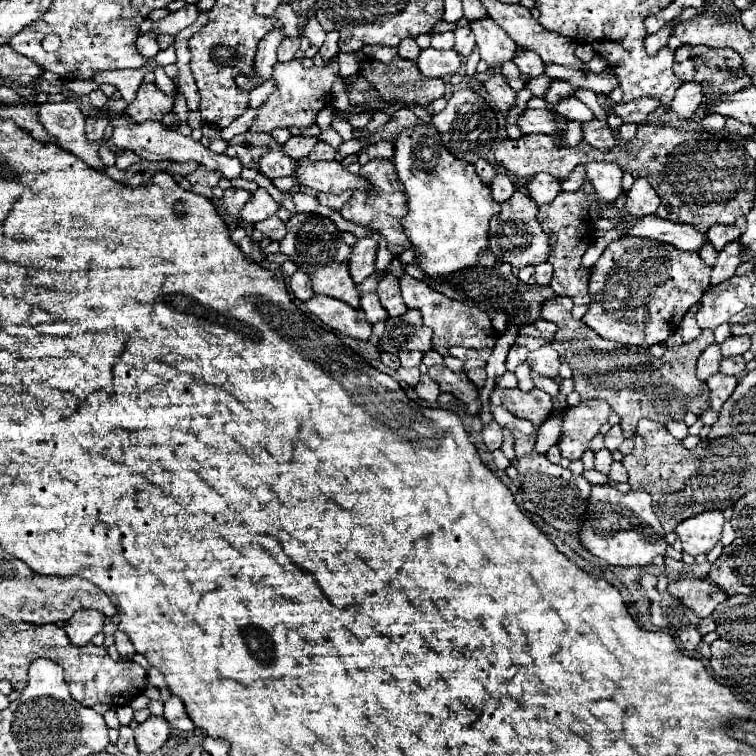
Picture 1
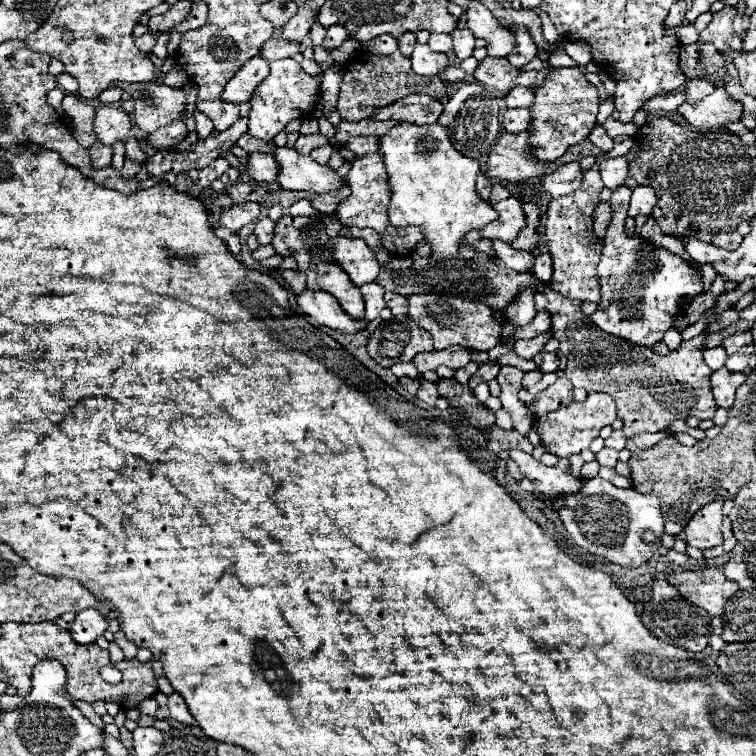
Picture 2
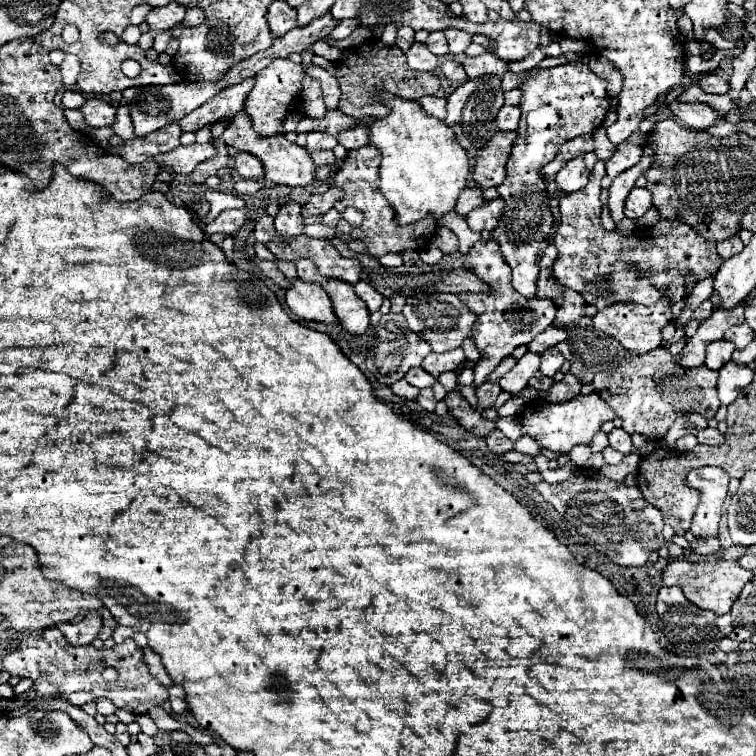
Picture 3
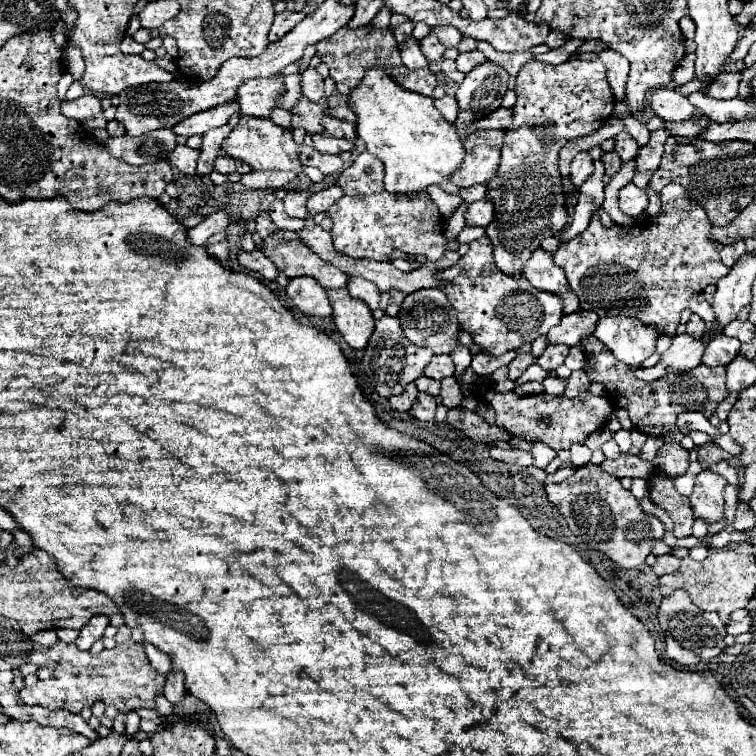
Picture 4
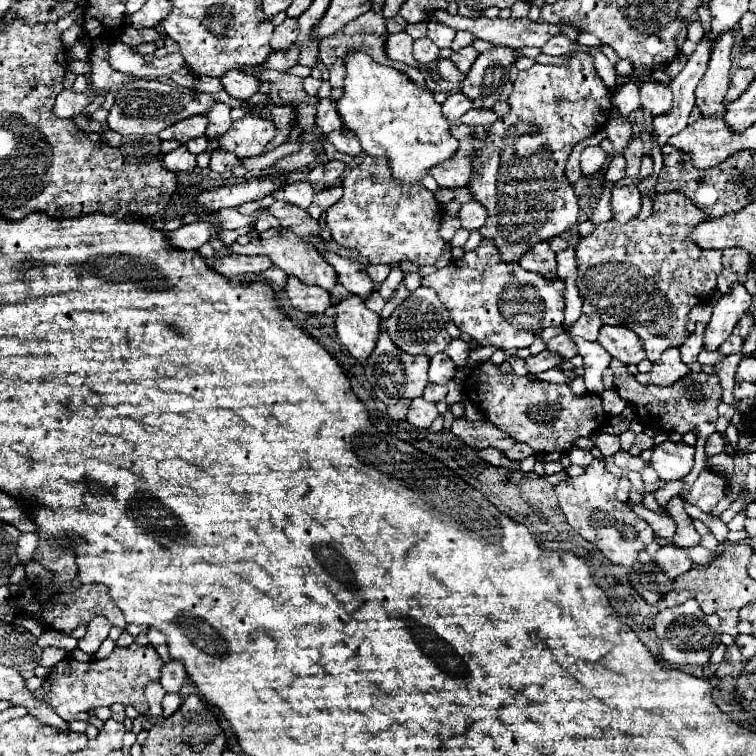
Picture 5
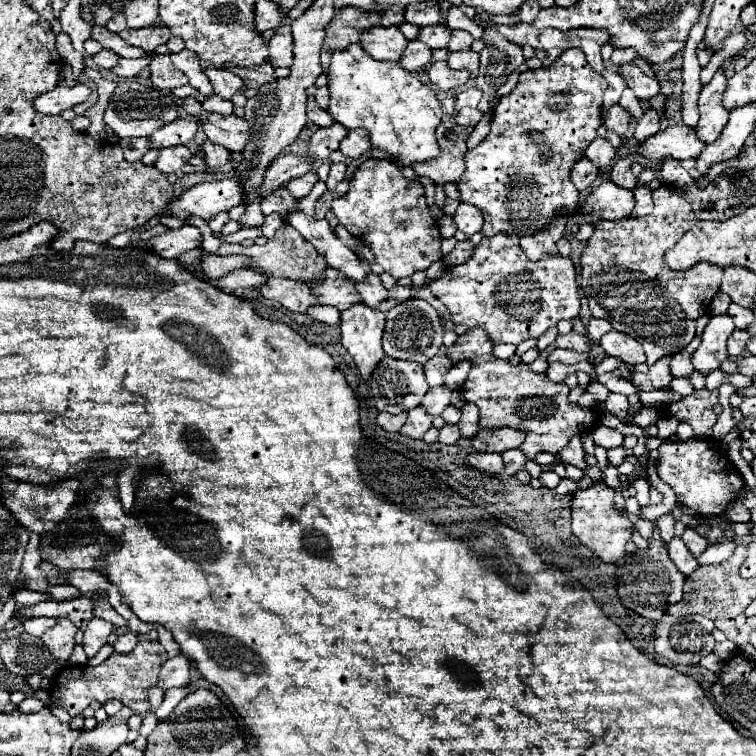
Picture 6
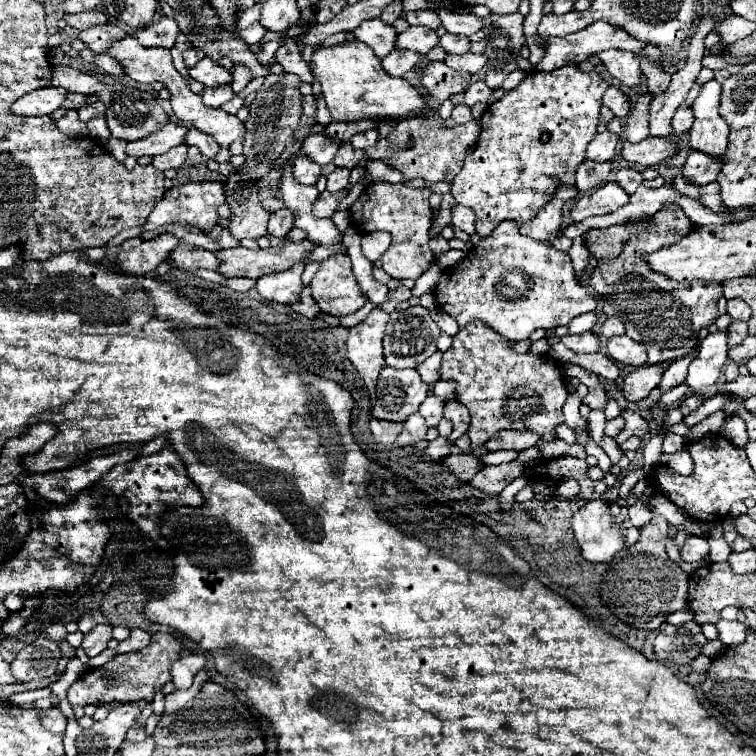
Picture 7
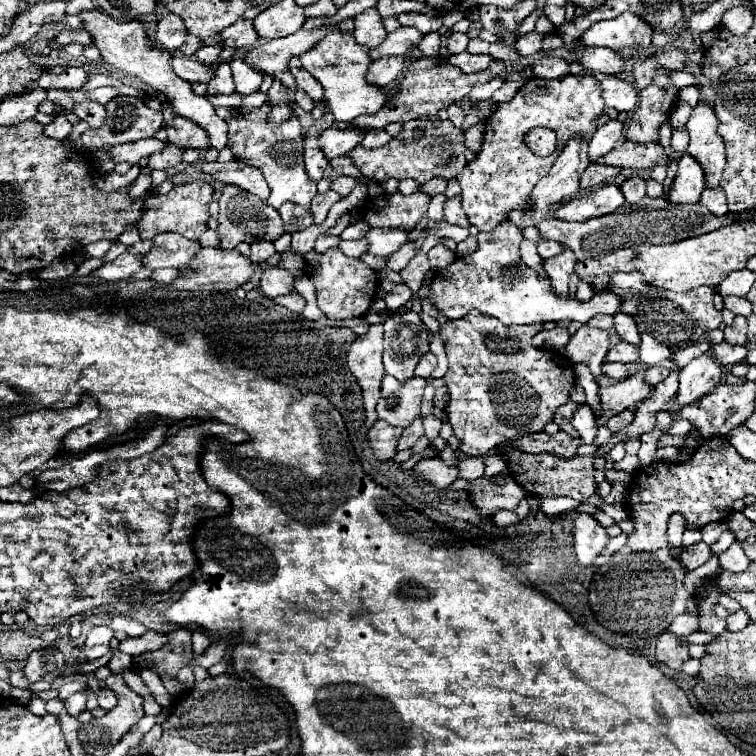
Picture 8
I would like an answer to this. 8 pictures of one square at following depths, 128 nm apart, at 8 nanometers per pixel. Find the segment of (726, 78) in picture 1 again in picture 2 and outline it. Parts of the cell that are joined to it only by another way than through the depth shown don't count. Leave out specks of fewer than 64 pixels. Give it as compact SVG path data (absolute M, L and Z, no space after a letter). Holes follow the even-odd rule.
M690 44L680 48L680 70L686 78L708 78L722 82L726 78L726 60L712 44Z

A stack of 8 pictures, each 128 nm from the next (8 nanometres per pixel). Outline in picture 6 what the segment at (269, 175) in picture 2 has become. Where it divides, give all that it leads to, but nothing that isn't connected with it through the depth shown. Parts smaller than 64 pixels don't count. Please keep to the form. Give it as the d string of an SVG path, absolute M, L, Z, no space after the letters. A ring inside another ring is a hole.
M208 140L202 144L202 152L204 152L204 160L206 160L208 166L224 166L224 164L232 162L232 156L230 156L230 152L226 148L216 146L216 144L208 142Z

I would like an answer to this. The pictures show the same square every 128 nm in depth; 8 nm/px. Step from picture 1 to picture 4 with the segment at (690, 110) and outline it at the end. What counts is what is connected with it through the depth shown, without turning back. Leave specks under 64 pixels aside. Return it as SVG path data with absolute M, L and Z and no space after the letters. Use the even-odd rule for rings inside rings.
M722 72L720 78L712 82L712 86L706 86L706 94L712 98L736 98L740 78L740 72Z

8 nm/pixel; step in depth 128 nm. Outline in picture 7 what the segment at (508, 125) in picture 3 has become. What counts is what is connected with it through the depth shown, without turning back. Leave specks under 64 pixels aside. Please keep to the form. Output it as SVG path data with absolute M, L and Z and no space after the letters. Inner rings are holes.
M464 104L454 106L454 110L452 110L452 118L454 118L454 122L458 122L458 124L466 124L466 122L474 120L474 118L472 118L470 108L468 108L468 106L464 106Z

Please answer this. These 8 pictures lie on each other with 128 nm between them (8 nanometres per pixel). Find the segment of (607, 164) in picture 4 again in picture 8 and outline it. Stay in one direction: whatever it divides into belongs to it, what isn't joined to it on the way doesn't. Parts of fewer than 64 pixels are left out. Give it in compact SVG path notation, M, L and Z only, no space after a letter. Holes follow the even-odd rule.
M640 176L626 178L626 180L622 182L620 190L622 190L626 202L630 202L630 204L636 204L636 202L640 202L640 200L646 196L646 184L644 184L644 180L642 180Z

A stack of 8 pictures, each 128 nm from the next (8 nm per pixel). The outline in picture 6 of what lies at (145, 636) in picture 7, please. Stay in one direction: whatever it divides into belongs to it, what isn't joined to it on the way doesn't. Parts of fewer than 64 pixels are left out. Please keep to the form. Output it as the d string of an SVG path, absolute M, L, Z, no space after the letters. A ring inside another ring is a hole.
M126 632L126 634L122 634L122 636L116 640L114 650L116 650L116 652L130 652L130 650L134 650L136 640L138 640L138 634L136 634L136 632Z

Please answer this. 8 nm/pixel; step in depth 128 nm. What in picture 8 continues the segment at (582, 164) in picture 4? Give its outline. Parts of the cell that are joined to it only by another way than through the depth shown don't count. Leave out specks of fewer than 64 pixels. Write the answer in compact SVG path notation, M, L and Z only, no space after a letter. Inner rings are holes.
M610 120L606 126L598 128L596 134L594 134L594 138L588 144L588 156L590 156L590 160L596 162L604 154L608 154L616 146L616 142L620 140L620 134L622 134L622 124L618 120Z

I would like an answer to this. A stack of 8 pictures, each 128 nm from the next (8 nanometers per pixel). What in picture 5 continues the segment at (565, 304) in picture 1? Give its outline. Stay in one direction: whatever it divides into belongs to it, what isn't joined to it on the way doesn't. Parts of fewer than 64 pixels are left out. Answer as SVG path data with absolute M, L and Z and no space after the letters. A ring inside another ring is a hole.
M548 242L536 244L518 264L544 278L556 278L556 254L550 250ZM616 358L610 362L610 370L614 372L614 388L622 400L626 400L634 412L636 418L642 422L644 428L656 430L656 432L680 432L686 434L690 430L696 432L696 438L708 438L716 432L716 420L718 420L718 404L722 402L722 388L716 374L706 372L690 372L688 376L680 378L680 382L674 382L672 386L644 386L636 382L634 374L630 374L627 365Z

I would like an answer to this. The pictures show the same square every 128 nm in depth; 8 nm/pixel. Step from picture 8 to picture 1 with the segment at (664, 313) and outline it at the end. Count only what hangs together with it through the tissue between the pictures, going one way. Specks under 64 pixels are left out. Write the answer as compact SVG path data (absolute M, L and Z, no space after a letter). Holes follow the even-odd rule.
M585 178L580 189L575 192L560 192L550 204L542 204L540 212L538 212L542 228L546 232L554 232L558 236L556 244L548 256L548 262L554 266L554 276L552 276L550 286L558 296L568 296L574 304L588 304L590 302L590 294L588 294L590 270L580 268L580 258L594 238L594 230L592 230L589 218L589 207L595 197L593 186Z

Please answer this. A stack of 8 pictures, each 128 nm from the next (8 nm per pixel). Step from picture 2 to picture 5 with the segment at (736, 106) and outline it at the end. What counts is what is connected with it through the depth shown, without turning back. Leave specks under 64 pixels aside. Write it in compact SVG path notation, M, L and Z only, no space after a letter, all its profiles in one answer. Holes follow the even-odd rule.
M646 82L640 86L640 102L642 108L654 116L668 114L668 110L672 110L672 90L662 84Z

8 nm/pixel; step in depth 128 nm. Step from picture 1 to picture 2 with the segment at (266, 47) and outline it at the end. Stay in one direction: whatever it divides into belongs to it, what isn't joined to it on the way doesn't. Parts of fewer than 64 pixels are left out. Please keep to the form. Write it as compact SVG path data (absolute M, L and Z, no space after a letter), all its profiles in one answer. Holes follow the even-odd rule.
M260 54L256 58L252 58L248 64L244 64L238 74L228 82L228 86L224 88L224 94L222 98L226 102L244 102L244 100L250 100L256 86L260 82L264 82L264 78L268 76L268 60L266 58L260 58Z

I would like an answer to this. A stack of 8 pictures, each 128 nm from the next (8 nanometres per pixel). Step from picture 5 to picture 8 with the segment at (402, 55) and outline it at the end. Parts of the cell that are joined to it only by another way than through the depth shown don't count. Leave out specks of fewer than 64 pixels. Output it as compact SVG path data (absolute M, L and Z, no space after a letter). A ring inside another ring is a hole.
M368 8L354 18L354 38L358 44L376 48L384 42L386 30L376 8Z

